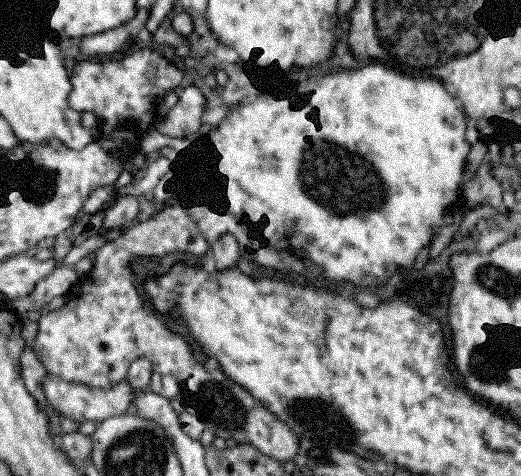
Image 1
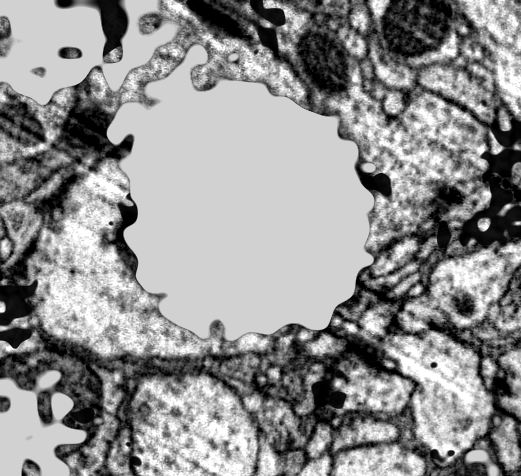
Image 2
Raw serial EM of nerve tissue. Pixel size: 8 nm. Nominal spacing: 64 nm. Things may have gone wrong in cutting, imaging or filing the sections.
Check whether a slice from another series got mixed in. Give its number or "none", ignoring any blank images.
none

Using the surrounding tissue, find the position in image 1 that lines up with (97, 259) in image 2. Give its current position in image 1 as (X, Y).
(405, 167)

